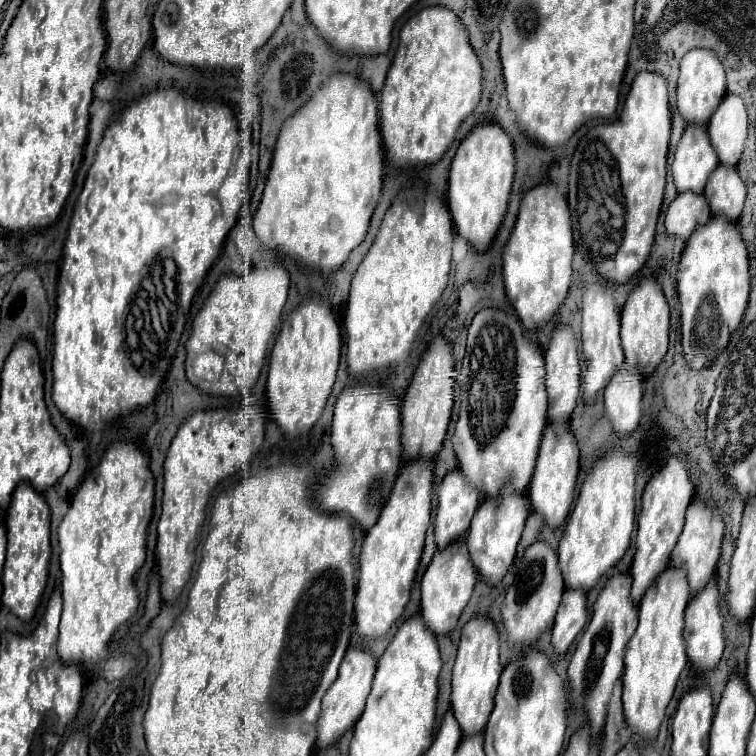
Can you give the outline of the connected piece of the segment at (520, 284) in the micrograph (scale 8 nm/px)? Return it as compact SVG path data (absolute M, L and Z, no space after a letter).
M538 184L522 198L516 226L502 250L506 296L526 328L544 324L558 312L572 280L572 254L574 238L568 202L554 184Z

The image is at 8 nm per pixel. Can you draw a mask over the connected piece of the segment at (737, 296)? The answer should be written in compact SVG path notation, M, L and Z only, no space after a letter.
M714 216L706 226L698 226L690 240L686 242L686 250L682 252L678 264L678 300L680 300L680 318L682 318L682 340L684 340L684 354L698 366L710 364L716 356L726 348L730 334L738 328L742 314L746 310L750 294L750 274L748 274L748 252L746 244L740 238L740 230L734 222Z

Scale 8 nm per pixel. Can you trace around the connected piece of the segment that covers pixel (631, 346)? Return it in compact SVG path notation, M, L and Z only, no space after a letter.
M654 276L644 278L626 298L622 308L622 348L626 362L634 364L642 374L652 374L662 362L668 350L668 328L670 328L670 308Z

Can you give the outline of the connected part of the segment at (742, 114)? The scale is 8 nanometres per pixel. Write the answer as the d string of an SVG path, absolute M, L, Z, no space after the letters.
M726 94L708 122L708 134L722 164L736 166L748 132L746 106L740 96Z

